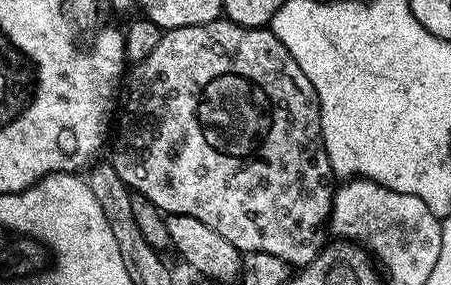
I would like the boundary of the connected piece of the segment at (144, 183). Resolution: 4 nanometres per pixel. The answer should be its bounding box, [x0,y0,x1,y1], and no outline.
[112,20,336,267]

